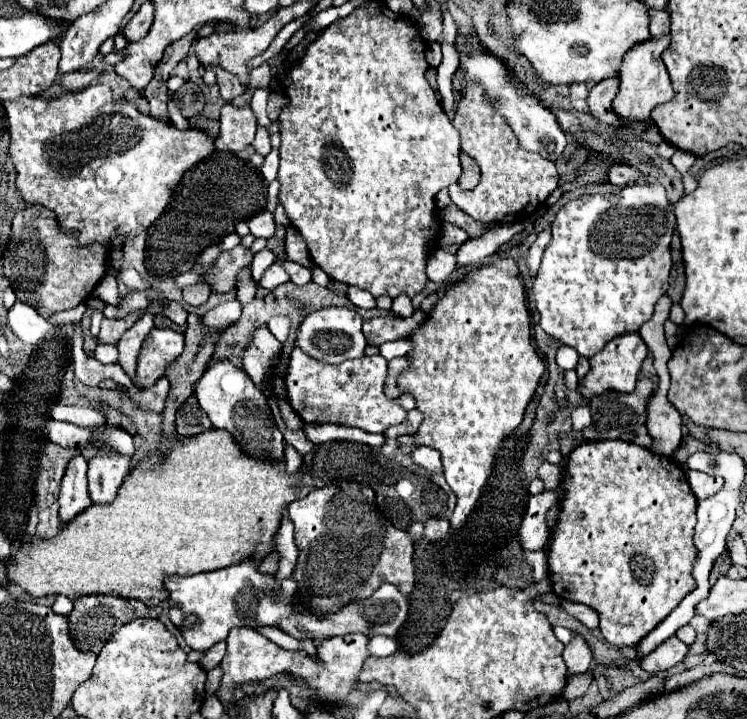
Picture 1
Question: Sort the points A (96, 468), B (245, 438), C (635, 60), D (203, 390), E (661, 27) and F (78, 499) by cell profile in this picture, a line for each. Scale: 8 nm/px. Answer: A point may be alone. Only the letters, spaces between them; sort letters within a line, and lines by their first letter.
A
B D
C
E
F

